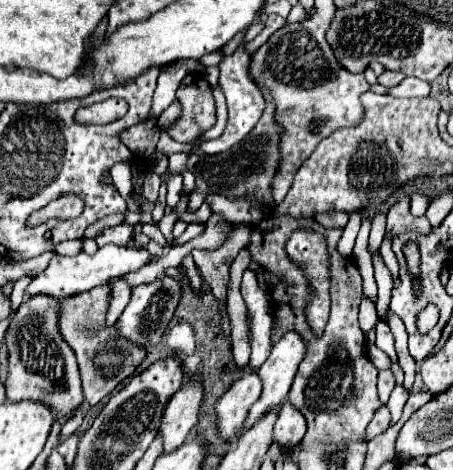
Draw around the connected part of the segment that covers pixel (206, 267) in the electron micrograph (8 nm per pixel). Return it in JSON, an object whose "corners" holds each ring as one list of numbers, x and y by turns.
{"corners":[[237,224,218,250,194,250,192,252,200,274,210,284,218,300,226,300,228,296,230,265,239,251,248,244,251,236,250,229,250,224]]}

